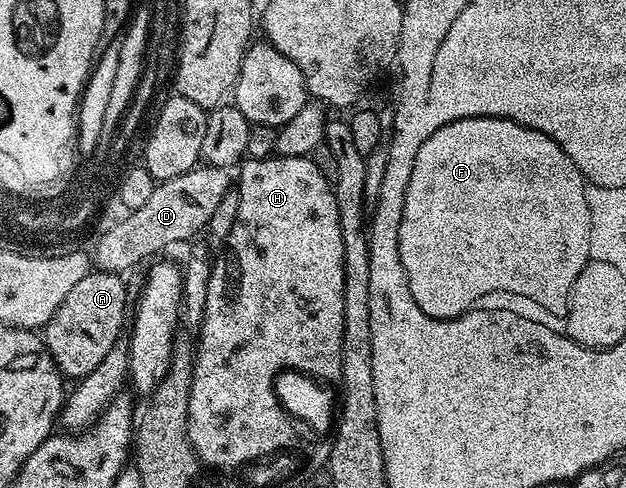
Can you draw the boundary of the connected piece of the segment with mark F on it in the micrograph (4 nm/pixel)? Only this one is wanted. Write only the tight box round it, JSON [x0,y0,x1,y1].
[399,117,589,321]

